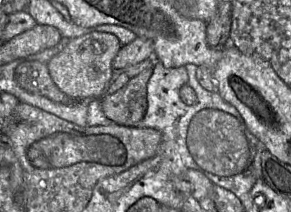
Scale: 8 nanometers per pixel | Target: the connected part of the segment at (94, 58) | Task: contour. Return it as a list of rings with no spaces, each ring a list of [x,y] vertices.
[[[93,31],[70,39],[66,47],[48,63],[51,78],[57,87],[74,99],[100,99],[113,76],[113,60],[122,44],[112,33]]]

